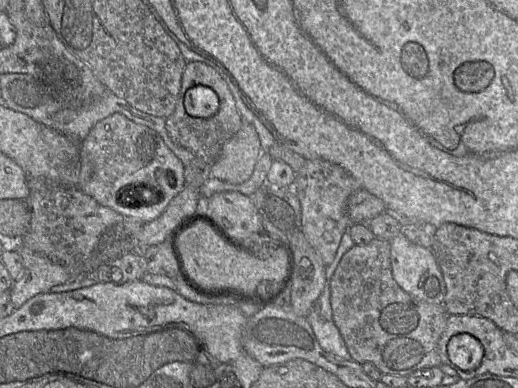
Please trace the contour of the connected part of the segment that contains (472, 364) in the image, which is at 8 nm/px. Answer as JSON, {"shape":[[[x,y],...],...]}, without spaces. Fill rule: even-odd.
{"shape":[[[460,333],[449,340],[447,353],[456,367],[470,371],[480,365],[484,356],[484,347],[474,336]]]}

